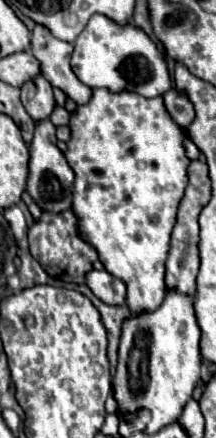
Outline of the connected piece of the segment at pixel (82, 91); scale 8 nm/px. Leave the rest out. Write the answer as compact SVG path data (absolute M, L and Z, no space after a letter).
M35 25L31 33L31 53L41 61L45 79L53 87L59 87L77 105L85 105L91 99L91 89L83 85L69 67L69 57L73 53L71 43L53 37L47 27Z

